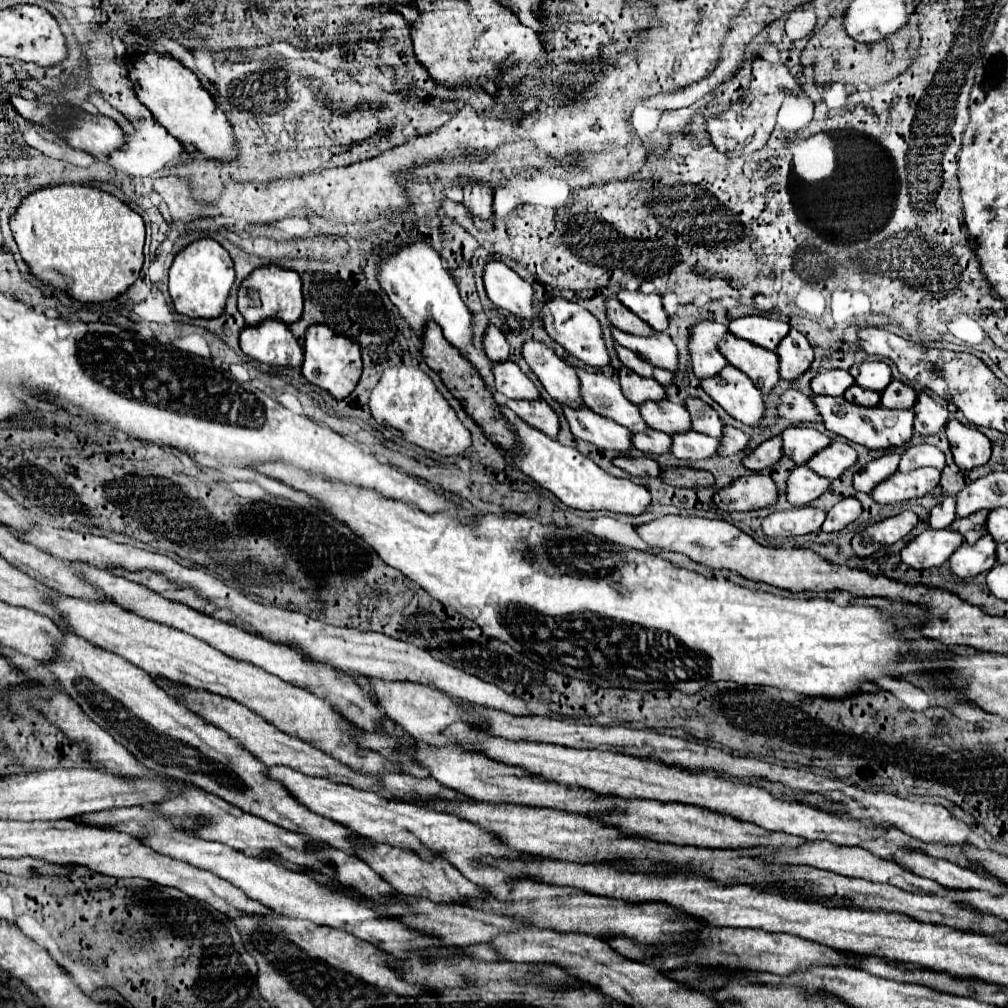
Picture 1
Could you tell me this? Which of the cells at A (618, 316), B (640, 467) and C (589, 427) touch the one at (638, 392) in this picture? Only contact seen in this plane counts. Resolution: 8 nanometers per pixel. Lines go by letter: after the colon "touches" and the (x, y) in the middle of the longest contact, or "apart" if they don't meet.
A: apart
B: apart
C: apart

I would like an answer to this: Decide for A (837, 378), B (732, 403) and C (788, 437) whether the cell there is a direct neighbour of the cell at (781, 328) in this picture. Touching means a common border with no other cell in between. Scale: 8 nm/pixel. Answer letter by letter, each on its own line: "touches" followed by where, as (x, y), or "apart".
A: apart
B: apart
C: apart

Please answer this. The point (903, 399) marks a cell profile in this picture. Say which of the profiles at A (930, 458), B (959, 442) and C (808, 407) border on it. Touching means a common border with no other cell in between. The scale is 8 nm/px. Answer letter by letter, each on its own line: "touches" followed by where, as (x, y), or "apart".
A: apart
B: apart
C: apart

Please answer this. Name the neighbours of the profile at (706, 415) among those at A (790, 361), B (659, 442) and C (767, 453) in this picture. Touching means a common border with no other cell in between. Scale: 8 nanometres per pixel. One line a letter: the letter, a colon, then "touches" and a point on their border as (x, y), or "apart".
A: apart
B: apart
C: apart

